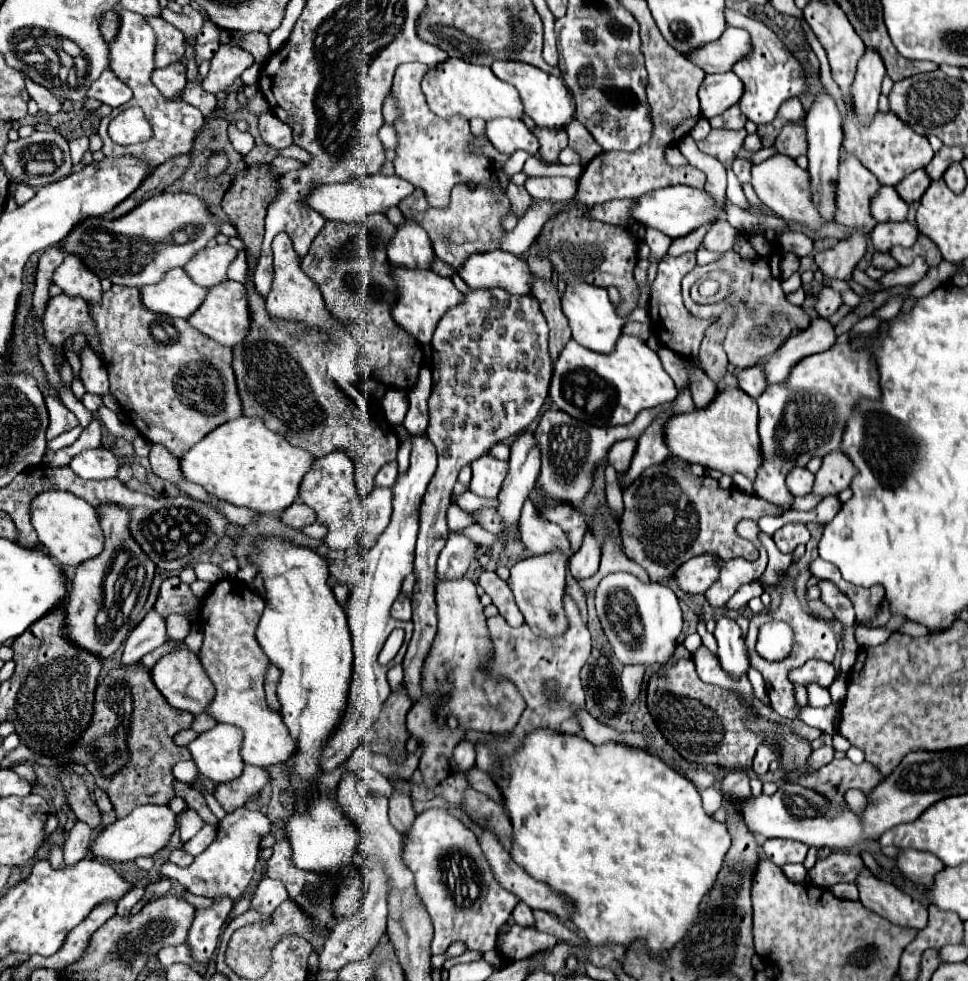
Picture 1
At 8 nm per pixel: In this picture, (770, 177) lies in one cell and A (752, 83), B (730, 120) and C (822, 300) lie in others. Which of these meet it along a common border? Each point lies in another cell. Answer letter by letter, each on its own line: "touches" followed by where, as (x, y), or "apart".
A: apart
B: apart
C: apart

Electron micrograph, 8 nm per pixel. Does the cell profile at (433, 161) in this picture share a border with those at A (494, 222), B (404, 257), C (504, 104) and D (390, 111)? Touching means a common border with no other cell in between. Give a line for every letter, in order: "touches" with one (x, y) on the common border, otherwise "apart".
A: touches (450, 191)
B: apart
C: touches (430, 107)
D: touches (397, 106)

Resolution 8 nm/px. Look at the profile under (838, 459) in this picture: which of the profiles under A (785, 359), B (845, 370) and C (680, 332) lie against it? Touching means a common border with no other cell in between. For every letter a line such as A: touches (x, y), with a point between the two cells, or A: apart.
A: apart
B: touches (830, 452)
C: apart

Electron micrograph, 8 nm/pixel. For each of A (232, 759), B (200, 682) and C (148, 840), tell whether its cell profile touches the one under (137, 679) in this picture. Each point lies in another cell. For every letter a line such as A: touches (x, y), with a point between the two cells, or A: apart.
A: touches (190, 753)
B: touches (165, 698)
C: touches (134, 807)

